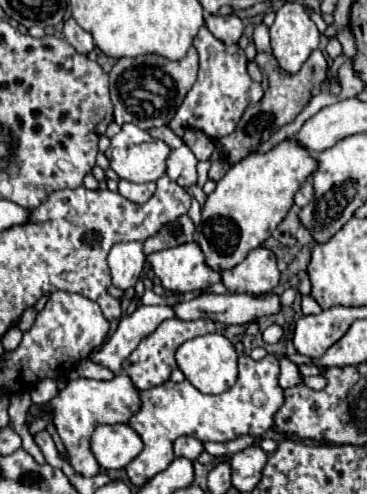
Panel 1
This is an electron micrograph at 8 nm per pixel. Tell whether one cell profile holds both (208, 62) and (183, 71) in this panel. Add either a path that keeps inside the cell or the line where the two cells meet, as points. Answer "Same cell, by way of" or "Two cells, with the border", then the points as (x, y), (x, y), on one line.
Two cells, with the border (168, 125), (175, 117), (187, 92), (191, 90), (198, 78), (199, 57), (197, 51), (192, 47)

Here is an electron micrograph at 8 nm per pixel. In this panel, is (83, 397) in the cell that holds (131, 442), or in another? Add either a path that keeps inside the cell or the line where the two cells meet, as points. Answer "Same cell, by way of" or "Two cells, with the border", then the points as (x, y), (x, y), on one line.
Two cells, with the border (101, 469), (90, 447), (95, 428), (103, 424), (127, 423)

